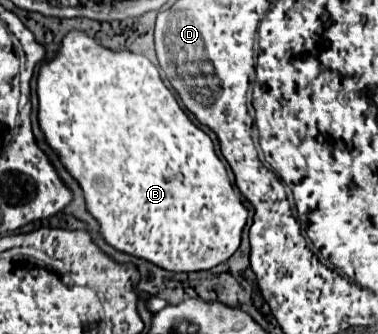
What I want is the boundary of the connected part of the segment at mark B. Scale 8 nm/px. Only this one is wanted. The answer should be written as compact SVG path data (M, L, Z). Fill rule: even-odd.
M69 31L57 55L39 69L39 127L47 145L81 185L85 209L97 219L99 235L107 245L165 271L211 269L239 249L249 211L231 185L225 163L215 155L211 137L179 107L161 81L167 75L159 66L131 51L111 51L85 31Z

